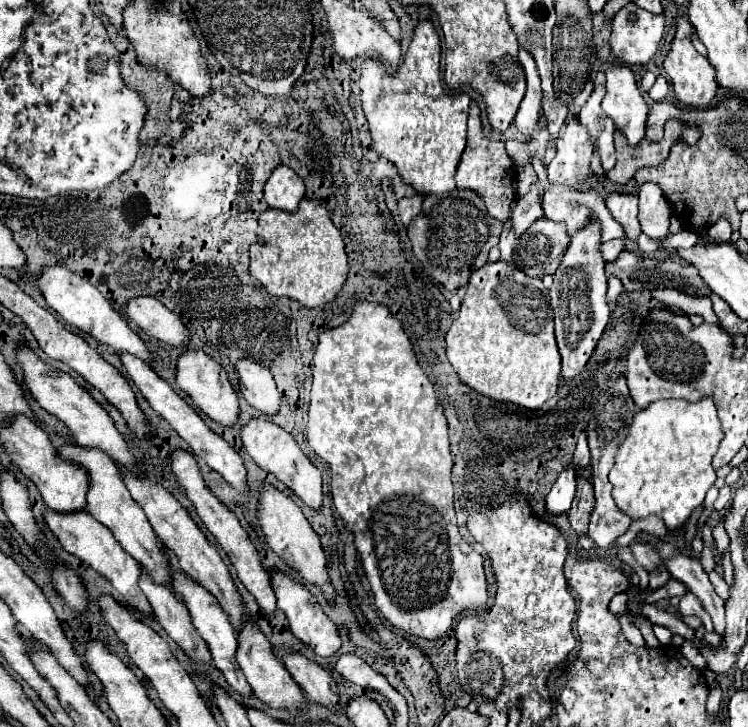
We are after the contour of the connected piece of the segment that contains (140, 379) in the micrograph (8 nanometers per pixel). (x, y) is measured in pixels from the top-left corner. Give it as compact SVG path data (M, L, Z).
M123 350L123 354L119 354L119 358L121 358L121 362L123 362L123 366L125 366L127 374L129 374L129 378L133 378L135 386L141 390L141 394L143 394L143 398L149 402L149 406L151 406L157 414L161 414L161 416L173 426L173 430L191 446L193 454L199 456L199 458L203 458L203 460L209 464L211 470L219 472L219 474L221 474L229 484L233 484L239 492L247 492L247 488L245 488L245 466L243 466L243 462L241 462L241 456L239 456L219 434L215 434L215 432L203 422L203 418L201 418L161 376L157 376L157 372L155 372L149 364L145 364L141 358L135 358L133 354L127 354L125 350Z

